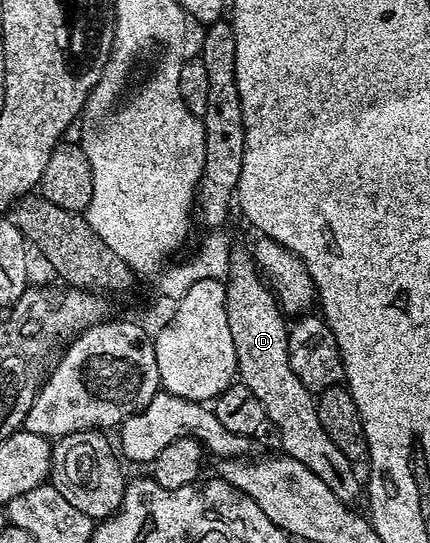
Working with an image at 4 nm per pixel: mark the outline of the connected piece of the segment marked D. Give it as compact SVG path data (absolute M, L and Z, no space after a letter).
M238 246L233 247L229 254L229 268L226 277L226 318L230 322L230 335L234 338L234 354L236 355L236 370L238 373L239 383L244 384L250 390L254 390L254 398L258 398L258 402L262 402L264 407L264 414L269 425L273 424L276 427L276 432L280 435L280 444L283 455L292 456L298 462L302 462L302 466L306 466L306 470L310 470L314 474L318 474L318 478L322 478L322 482L326 482L326 486L330 486L330 490L334 490L334 494L338 494L338 498L343 504L351 505L352 499L356 495L361 495L362 480L356 477L353 461L346 458L346 454L342 454L342 450L338 450L338 446L334 446L334 442L330 442L330 434L326 434L326 430L322 430L322 422L318 422L318 410L316 409L316 396L306 386L302 386L302 382L298 382L298 374L294 374L294 370L290 370L290 358L288 357L288 329L289 325L286 323L285 317L282 315L281 307L278 305L277 297L274 295L272 289L262 279L259 269L252 258L251 251L243 250Z

